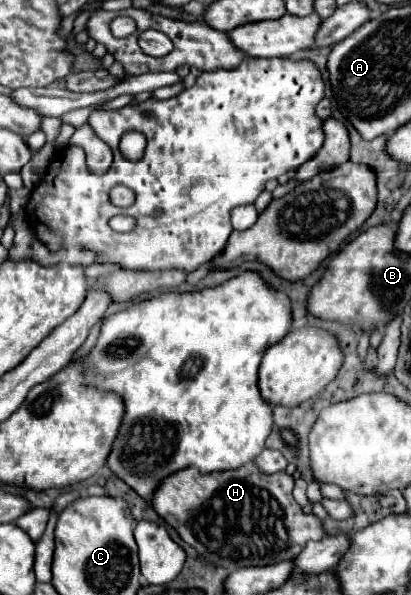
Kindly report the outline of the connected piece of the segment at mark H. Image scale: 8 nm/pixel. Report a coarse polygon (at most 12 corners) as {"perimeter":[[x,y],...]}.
{"perimeter":[[255,462],[161,480],[153,510],[207,562],[295,558],[325,536],[293,476]]}

